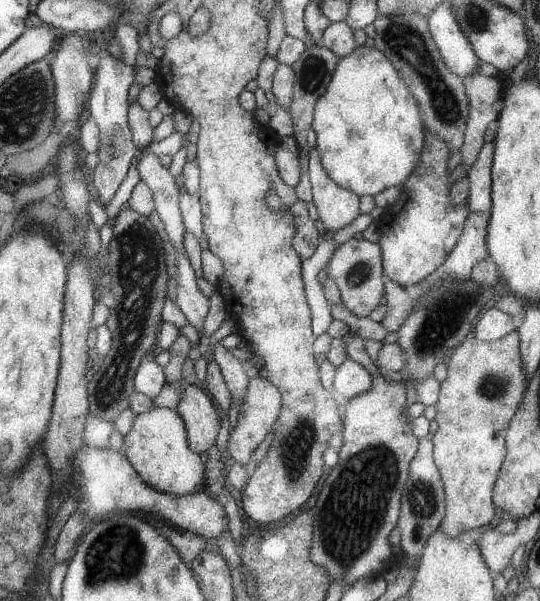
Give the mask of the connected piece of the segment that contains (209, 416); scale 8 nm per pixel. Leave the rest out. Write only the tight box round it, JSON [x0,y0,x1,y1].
[176,379,219,454]

